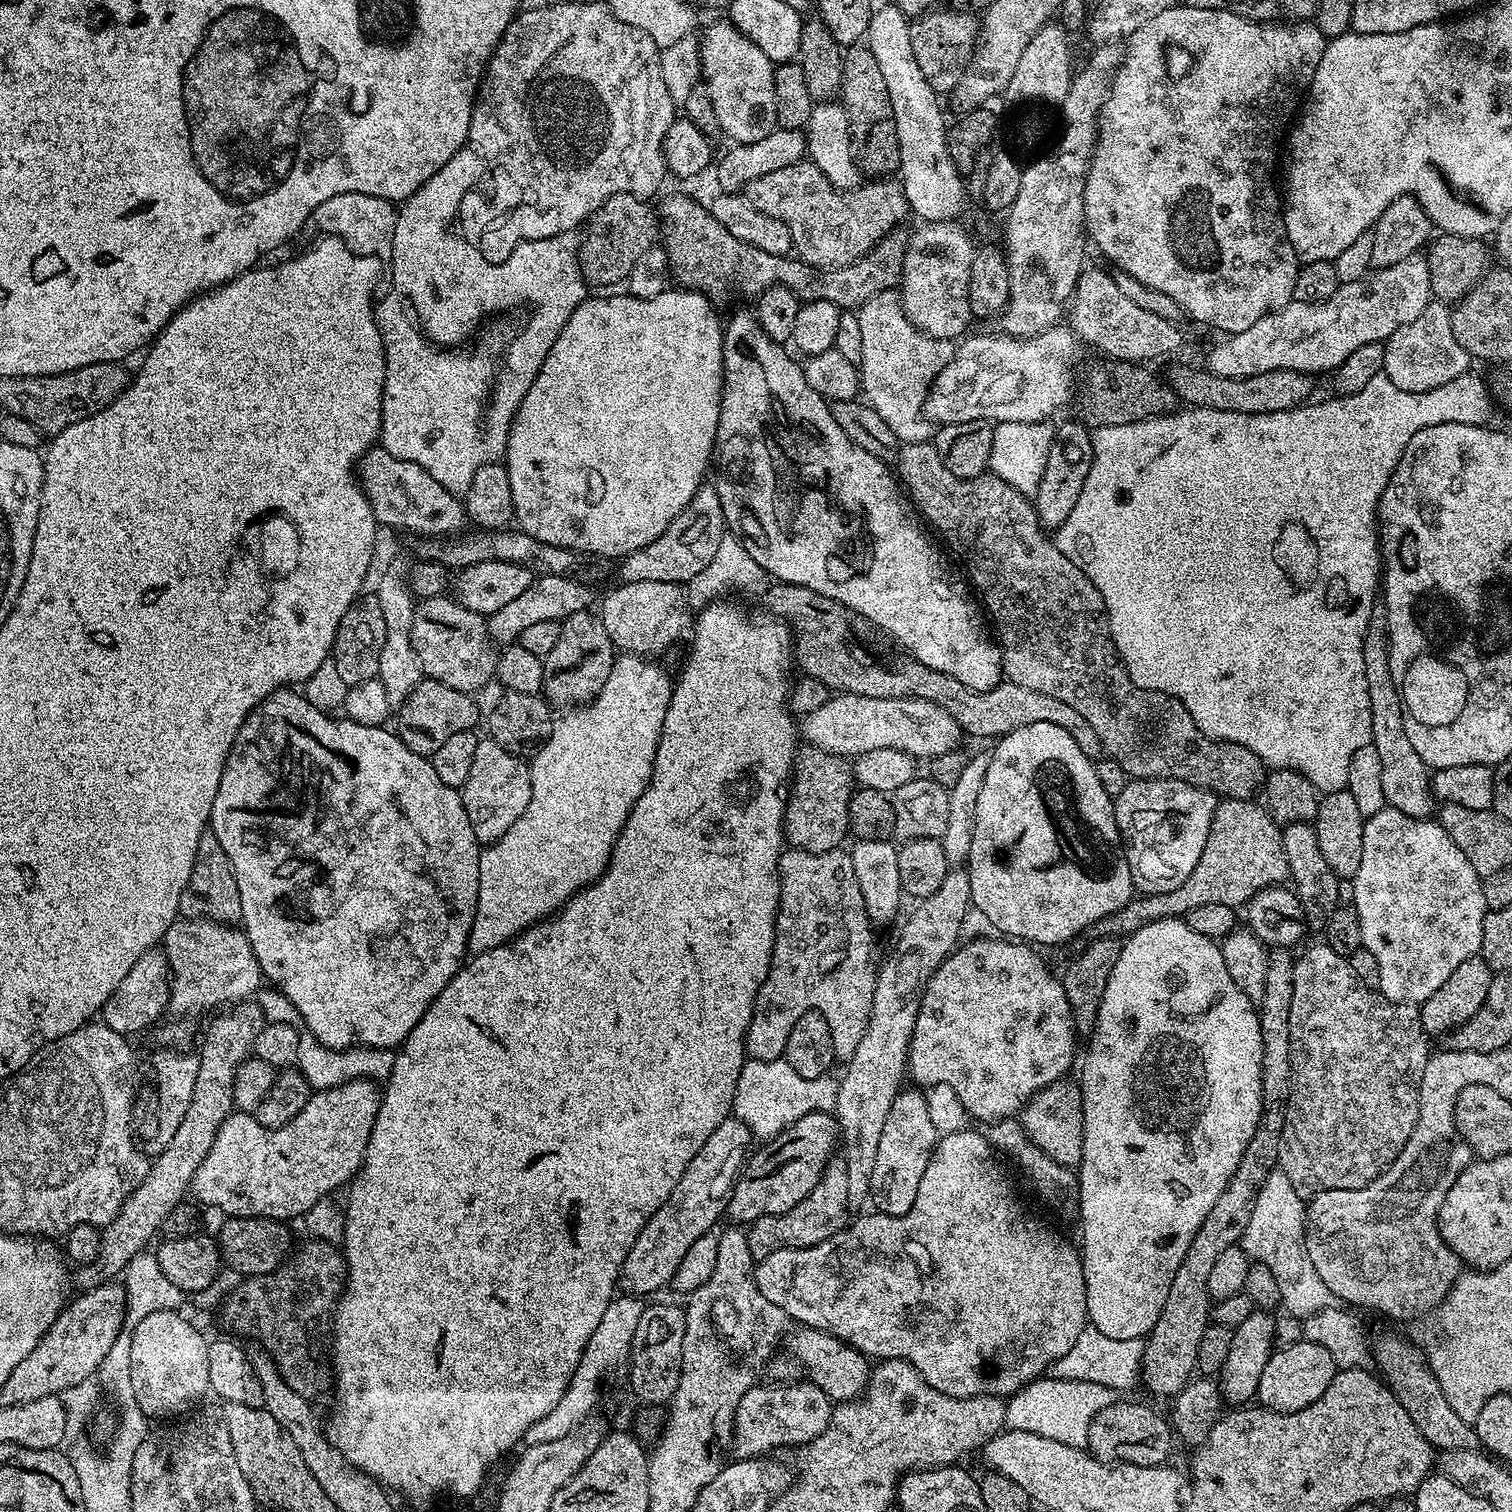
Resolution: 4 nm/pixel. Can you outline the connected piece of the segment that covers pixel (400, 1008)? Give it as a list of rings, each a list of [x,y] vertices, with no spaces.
[[[291,687],[277,688],[275,692],[271,692],[250,713],[234,738],[234,746],[230,750],[230,754],[226,758],[226,766],[222,770],[222,782],[218,782],[218,794],[214,794],[210,831],[222,842],[226,856],[230,858],[230,864],[238,882],[242,931],[248,936],[250,946],[258,958],[260,971],[266,977],[269,985],[275,986],[283,996],[290,998],[293,1009],[298,1013],[298,1016],[300,1012],[301,1018],[304,1019],[305,1025],[303,1024],[303,1027],[305,1029],[308,1027],[312,1031],[311,1035],[314,1039],[319,1044],[323,1044],[325,1048],[339,1050],[363,1046],[396,1050],[404,1043],[410,1030],[414,1030],[414,1026],[422,1018],[422,1014],[426,1014],[426,1010],[434,1002],[434,998],[438,998],[440,991],[453,980],[458,974],[458,970],[463,968],[466,963],[466,957],[469,955],[468,938],[472,935],[472,923],[476,917],[476,907],[478,906],[478,862],[482,845],[474,834],[474,826],[470,826],[470,814],[466,814],[466,806],[462,802],[459,791],[440,781],[429,757],[414,754],[414,750],[410,750],[410,746],[403,744],[395,731],[389,730],[387,732],[387,727],[362,726],[358,722],[348,720],[346,724],[348,728],[340,728],[339,722],[331,720],[328,716],[331,715],[325,709],[315,708],[299,691],[293,690]]]

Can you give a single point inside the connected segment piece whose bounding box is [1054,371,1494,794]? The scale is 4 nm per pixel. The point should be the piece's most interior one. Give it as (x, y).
(1237, 555)

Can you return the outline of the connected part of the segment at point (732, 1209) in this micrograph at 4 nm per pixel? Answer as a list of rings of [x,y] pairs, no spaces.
[[[817,1111],[798,1118],[797,1121],[788,1128],[784,1128],[772,1139],[761,1143],[759,1145],[761,1146],[760,1152],[753,1151],[747,1157],[736,1184],[726,1201],[727,1219],[732,1219],[729,1221],[736,1226],[751,1226],[763,1216],[781,1216],[786,1214],[786,1210],[794,1210],[794,1206],[798,1206],[798,1202],[802,1202],[802,1198],[806,1198],[806,1194],[810,1194],[810,1190],[814,1190],[814,1186],[818,1186],[822,1174],[833,1159],[834,1153],[832,1151],[836,1148],[836,1140],[838,1144],[841,1136],[840,1125],[835,1115],[831,1111]]]

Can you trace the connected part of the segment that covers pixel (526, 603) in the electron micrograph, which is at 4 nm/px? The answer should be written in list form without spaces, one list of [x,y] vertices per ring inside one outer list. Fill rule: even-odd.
[[[536,576],[530,586],[518,598],[499,610],[494,610],[486,619],[488,622],[488,634],[497,645],[507,646],[519,641],[522,630],[528,630],[538,622],[555,620],[562,622],[570,614],[575,612],[587,612],[593,607],[593,585],[579,584],[574,578],[558,578],[557,576]]]

